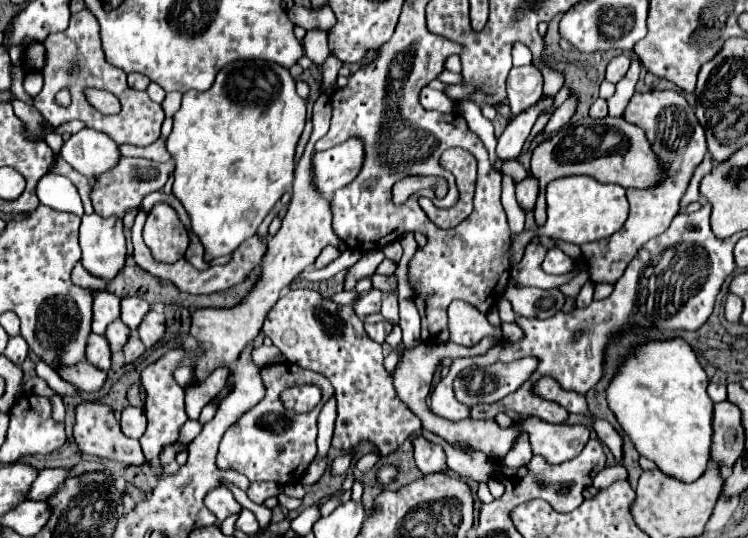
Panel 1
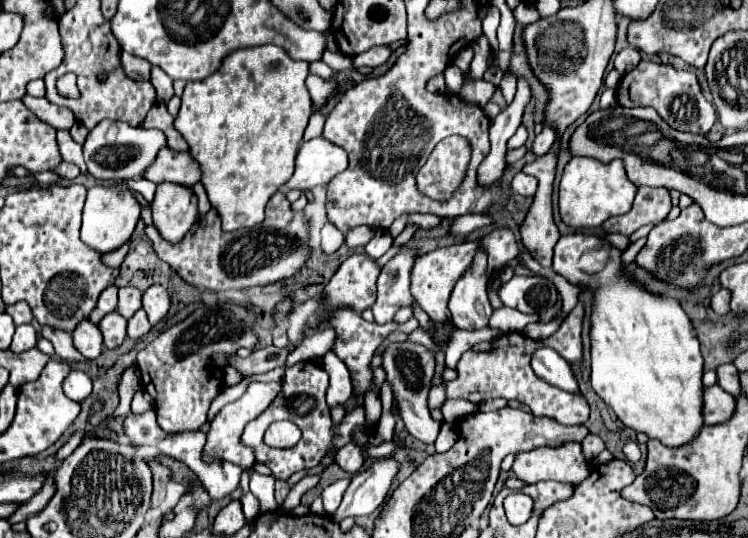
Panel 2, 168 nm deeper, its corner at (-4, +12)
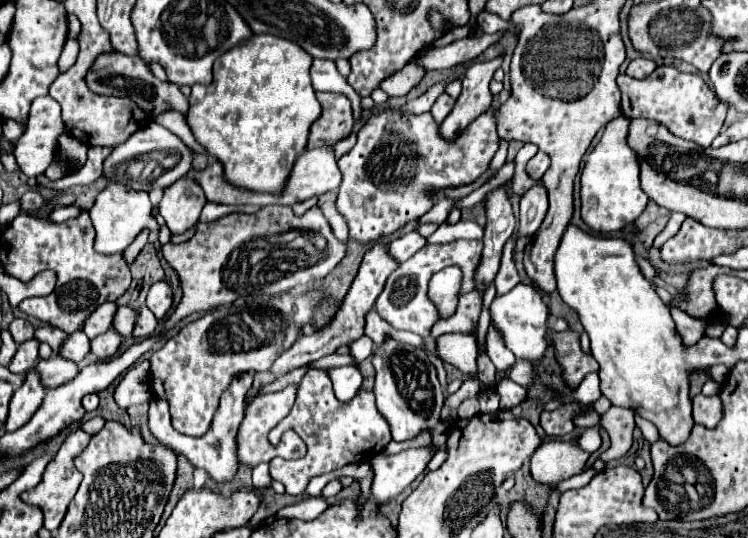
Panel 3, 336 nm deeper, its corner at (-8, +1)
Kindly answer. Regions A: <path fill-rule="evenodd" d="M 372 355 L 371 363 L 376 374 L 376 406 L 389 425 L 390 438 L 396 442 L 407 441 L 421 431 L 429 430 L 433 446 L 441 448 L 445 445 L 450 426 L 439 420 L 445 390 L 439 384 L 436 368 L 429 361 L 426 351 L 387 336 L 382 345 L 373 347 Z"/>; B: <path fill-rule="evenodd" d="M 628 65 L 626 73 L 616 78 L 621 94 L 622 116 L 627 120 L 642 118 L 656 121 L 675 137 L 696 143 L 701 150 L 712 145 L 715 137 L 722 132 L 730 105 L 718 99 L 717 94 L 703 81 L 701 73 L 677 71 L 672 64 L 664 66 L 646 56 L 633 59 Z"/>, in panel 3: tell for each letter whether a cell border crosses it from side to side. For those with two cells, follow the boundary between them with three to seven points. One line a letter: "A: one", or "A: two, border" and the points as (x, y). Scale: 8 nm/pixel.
A: one
B: two, border (660, 64), (643, 78), (634, 78), (625, 73)

